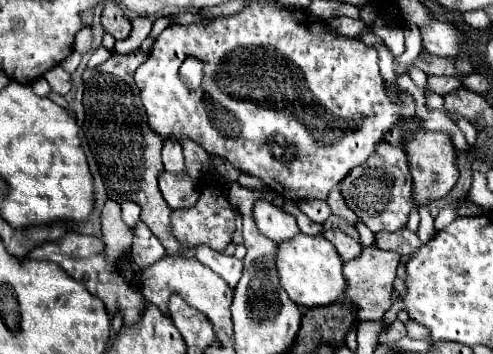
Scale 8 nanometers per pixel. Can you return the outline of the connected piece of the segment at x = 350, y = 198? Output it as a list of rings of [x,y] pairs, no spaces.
[[[380,143],[372,157],[368,157],[366,163],[360,167],[354,167],[344,179],[342,179],[342,197],[346,205],[358,215],[358,219],[370,227],[374,233],[378,231],[398,231],[406,225],[408,213],[414,207],[412,197],[412,177],[408,169],[406,153],[390,143]]]

